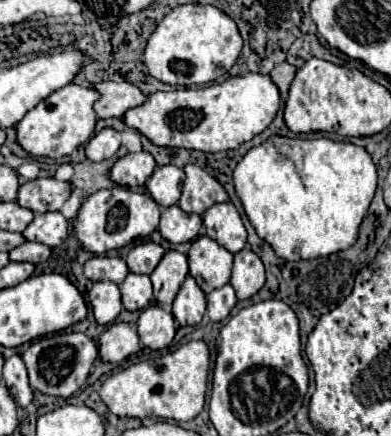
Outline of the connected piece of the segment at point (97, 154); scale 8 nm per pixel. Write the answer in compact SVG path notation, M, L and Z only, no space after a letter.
M103 128L101 132L97 132L85 146L85 154L89 160L93 162L101 162L111 158L121 146L121 134L113 128Z

